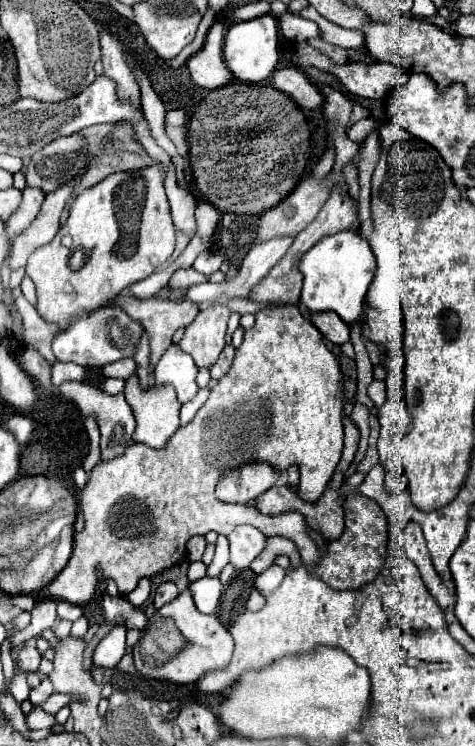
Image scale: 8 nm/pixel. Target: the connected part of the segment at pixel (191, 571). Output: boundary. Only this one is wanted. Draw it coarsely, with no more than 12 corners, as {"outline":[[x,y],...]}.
{"outline":[[194,561],[188,567],[188,579],[198,581],[206,575],[206,563]]}

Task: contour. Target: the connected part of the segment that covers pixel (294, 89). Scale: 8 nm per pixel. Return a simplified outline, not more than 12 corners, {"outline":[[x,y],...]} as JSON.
{"outline":[[280,79],[276,89],[290,95],[302,109],[316,109],[324,97],[310,79]]}

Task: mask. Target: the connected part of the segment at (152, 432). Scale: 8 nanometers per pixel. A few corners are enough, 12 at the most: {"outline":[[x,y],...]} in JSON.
{"outline":[[126,381],[136,409],[134,443],[162,447],[180,427],[172,387]]}

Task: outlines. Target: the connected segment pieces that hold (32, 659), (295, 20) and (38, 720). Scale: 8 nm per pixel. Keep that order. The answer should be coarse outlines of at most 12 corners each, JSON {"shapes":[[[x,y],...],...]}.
{"shapes":[[[26,647],[18,655],[22,671],[36,671],[42,655],[36,647]],[[282,15],[280,31],[290,39],[322,39],[318,27],[298,15]],[[38,705],[26,715],[30,729],[50,729],[54,717]]]}

